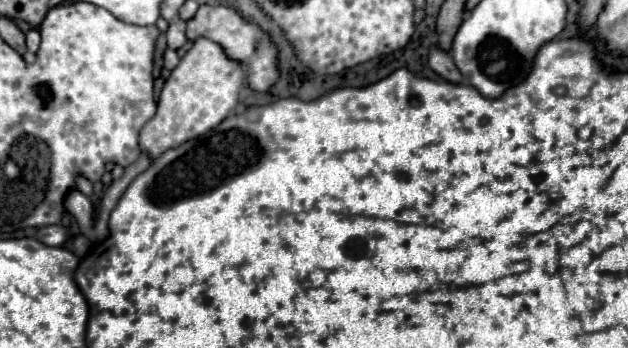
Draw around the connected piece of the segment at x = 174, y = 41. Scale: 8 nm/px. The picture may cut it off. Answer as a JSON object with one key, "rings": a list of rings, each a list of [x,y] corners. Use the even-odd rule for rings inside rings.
{"rings":[[[174,20],[170,22],[168,26],[168,32],[166,32],[166,40],[168,40],[168,48],[180,48],[184,42],[186,42],[186,22],[184,20]]]}

